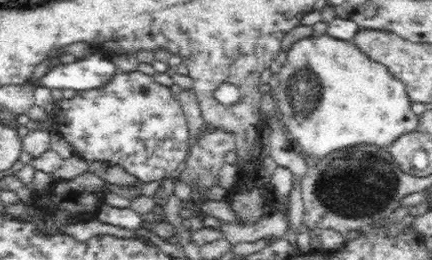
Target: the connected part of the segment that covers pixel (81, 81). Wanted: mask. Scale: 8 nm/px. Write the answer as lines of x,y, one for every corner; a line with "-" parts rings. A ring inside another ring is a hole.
99,55
89,59
77,60
67,65
59,65
59,69
51,69
41,77
41,85
49,89
73,89
73,91
87,91
105,87
118,74
117,65
105,61

